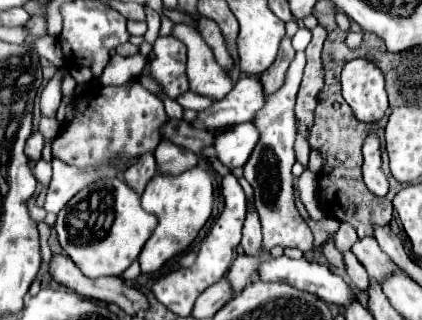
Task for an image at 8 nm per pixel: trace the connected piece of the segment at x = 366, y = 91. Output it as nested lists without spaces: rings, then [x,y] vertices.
[[[352,59],[342,69],[342,95],[362,123],[376,123],[388,109],[382,71],[368,59]]]

